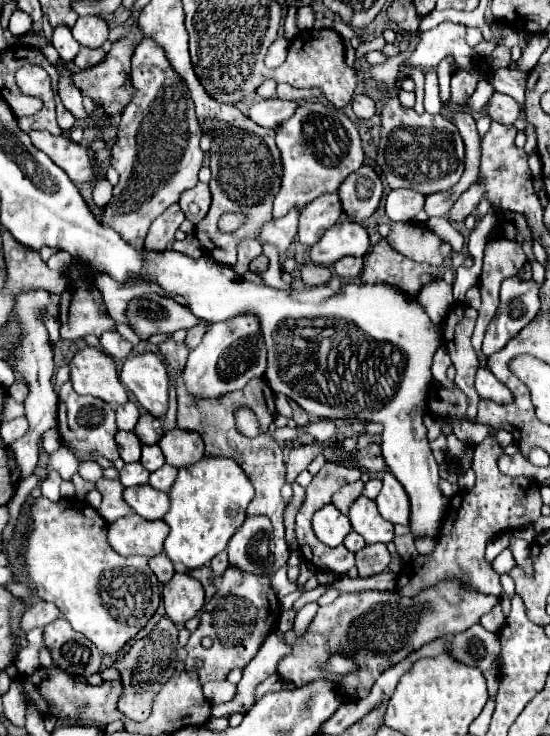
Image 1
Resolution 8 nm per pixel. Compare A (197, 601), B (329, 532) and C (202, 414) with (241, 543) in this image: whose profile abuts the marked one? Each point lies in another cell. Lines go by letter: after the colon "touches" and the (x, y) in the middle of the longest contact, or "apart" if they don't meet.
A: apart
B: apart
C: touches (272, 537)

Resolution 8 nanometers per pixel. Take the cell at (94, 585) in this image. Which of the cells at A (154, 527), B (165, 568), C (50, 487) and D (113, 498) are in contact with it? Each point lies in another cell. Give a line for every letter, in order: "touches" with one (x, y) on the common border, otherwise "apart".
A: touches (117, 552)
B: touches (152, 571)
C: touches (51, 500)
D: touches (101, 516)

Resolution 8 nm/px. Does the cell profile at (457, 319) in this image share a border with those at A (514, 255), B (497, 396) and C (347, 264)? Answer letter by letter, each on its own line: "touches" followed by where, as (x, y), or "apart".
A: touches (472, 333)
B: touches (474, 383)
C: apart

